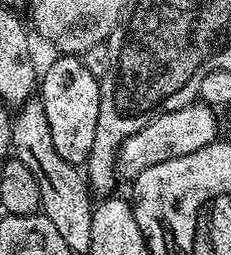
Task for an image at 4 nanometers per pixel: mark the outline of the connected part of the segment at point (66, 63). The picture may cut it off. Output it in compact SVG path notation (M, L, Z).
M58 56L40 78L40 101L44 108L44 116L48 116L48 128L52 132L52 144L56 144L56 152L61 159L73 166L81 167L86 157L92 152L92 140L96 140L96 116L100 116L100 79L88 72L85 61L78 56Z

